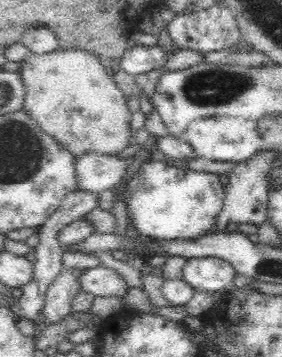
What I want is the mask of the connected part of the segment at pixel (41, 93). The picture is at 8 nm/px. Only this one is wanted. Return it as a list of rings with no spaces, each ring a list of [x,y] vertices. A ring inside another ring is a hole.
[[[81,49],[33,54],[19,71],[26,88],[22,108],[72,155],[118,155],[135,136],[130,129],[131,111],[126,97],[94,55]]]

